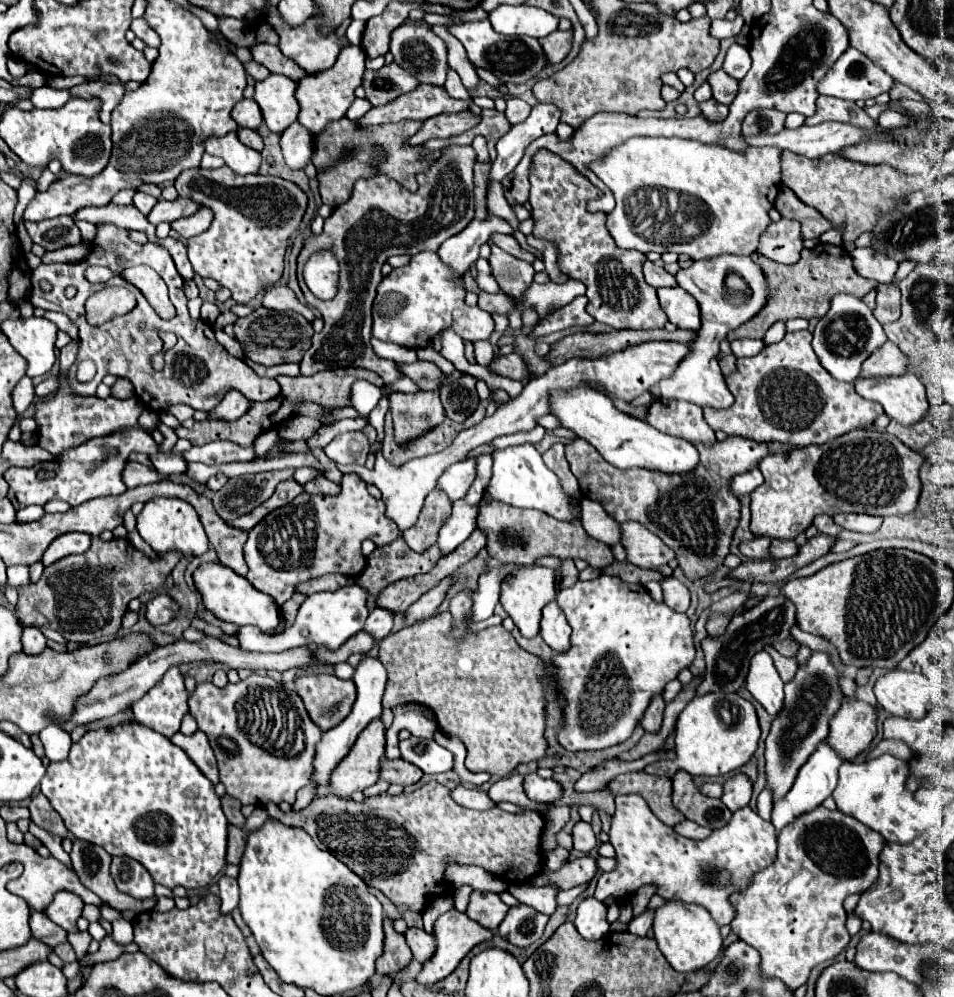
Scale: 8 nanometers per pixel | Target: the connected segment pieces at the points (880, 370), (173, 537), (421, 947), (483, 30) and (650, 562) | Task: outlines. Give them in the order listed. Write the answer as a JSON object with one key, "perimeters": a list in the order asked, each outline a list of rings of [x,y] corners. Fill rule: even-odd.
{"perimeters":[[[[885,342],[879,350],[875,350],[861,368],[859,378],[873,378],[873,376],[901,376],[907,372],[905,354],[893,344]]],[[[153,498],[147,502],[137,516],[137,530],[141,538],[157,552],[157,554],[167,554],[167,552],[181,552],[183,556],[201,556],[209,550],[209,538],[203,530],[203,524],[199,522],[199,516],[191,504],[179,498]]],[[[415,926],[407,928],[405,938],[407,938],[407,946],[411,948],[413,958],[417,962],[425,962],[435,950],[435,940],[423,928],[415,928]]],[[[477,20],[477,22],[463,22],[457,26],[451,26],[449,32],[459,38],[467,50],[467,56],[473,66],[483,66],[489,72],[493,72],[503,82],[523,84],[531,78],[535,78],[539,72],[543,72],[549,66],[549,60],[539,44],[537,38],[531,36],[503,36],[493,30],[489,20]]],[[[625,522],[621,524],[623,538],[621,544],[627,548],[627,560],[635,566],[659,570],[659,566],[667,564],[675,558],[673,550],[669,550],[653,532],[649,532],[639,522]]]]}

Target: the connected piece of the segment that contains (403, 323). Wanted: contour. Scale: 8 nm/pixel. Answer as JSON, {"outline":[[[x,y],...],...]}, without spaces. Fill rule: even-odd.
{"outline":[[[419,252],[409,264],[393,268],[377,288],[373,302],[373,336],[405,348],[425,348],[435,334],[451,326],[453,312],[465,302],[465,284],[437,252]]]}

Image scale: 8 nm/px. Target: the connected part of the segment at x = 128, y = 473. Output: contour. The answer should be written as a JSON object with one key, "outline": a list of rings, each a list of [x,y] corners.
{"outline":[[[129,462],[123,470],[123,480],[127,484],[127,488],[135,488],[135,486],[143,486],[143,484],[153,484],[153,482],[159,482],[163,480],[161,474],[157,474],[155,470],[143,466],[143,464],[137,464],[137,462]]]}

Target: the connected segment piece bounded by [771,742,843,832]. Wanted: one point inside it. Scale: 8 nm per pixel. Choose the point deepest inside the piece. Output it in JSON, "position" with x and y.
{"position":[817,778]}

